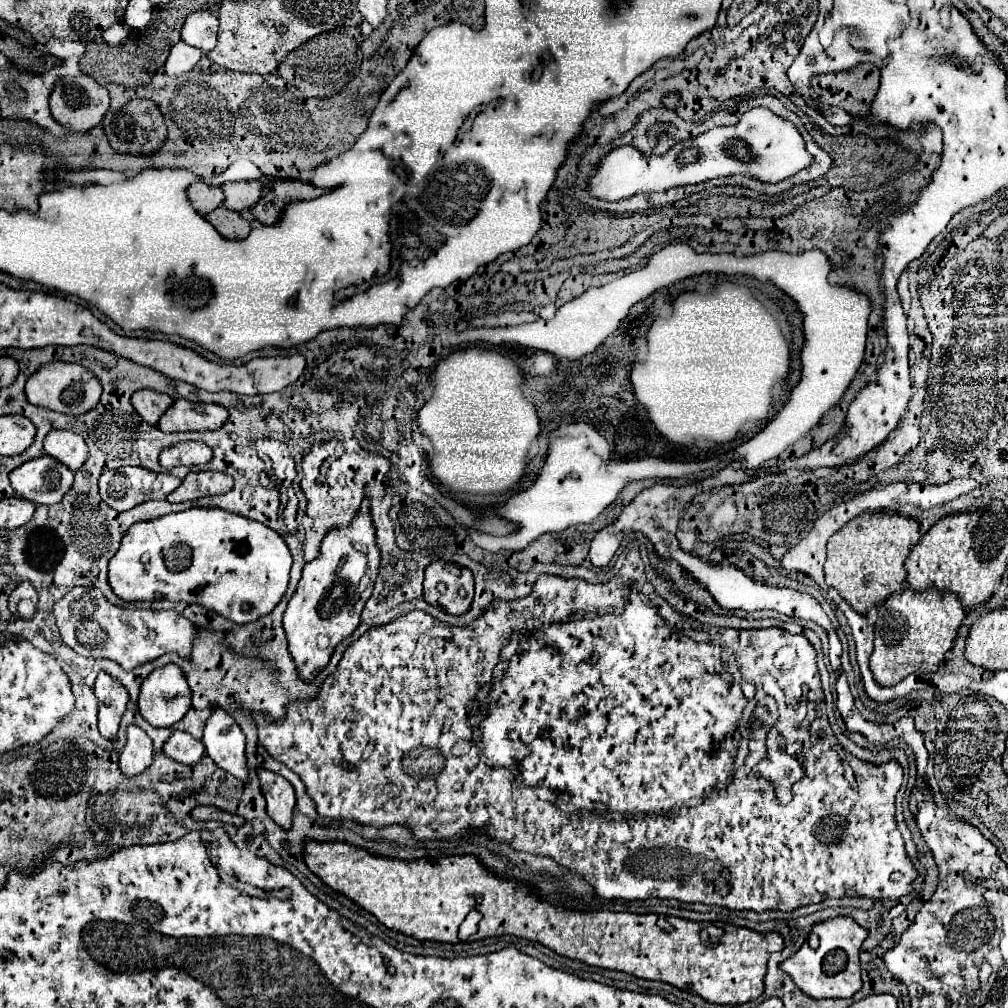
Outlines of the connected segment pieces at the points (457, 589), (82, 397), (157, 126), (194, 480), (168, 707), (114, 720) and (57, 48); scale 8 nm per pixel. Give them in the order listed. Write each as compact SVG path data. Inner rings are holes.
M434 560L424 572L424 600L432 606L440 606L448 614L464 614L470 608L474 596L472 572L464 566ZM444 582L448 590L438 594L436 584Z
M60 360L48 362L26 380L26 400L30 404L70 416L80 416L90 408L94 408L100 400L100 394L102 394L102 386L98 378L90 376L84 366L72 362L60 362Z
M130 100L120 110L108 110L102 120L104 132L116 152L130 154L150 154L162 146L166 140L166 124L164 116L156 102L152 100Z
M190 472L180 488L176 488L172 494L168 494L170 502L186 502L186 500L198 500L204 496L216 496L226 494L234 486L232 476L224 472Z
M168 664L154 670L144 682L138 698L140 714L154 728L170 728L190 708L190 688L178 666Z
M100 672L94 684L94 694L98 698L98 728L100 734L108 740L118 738L118 724L128 706L126 688L116 682L106 672Z
M48 40L46 48L50 54L58 56L58 58L70 58L70 56L82 56L84 54L84 44L80 42L68 42L68 40Z

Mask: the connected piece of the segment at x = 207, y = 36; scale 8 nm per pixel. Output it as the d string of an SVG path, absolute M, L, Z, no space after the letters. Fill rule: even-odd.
M196 10L188 14L182 26L182 40L190 46L198 46L204 52L216 46L216 32L218 32L218 18L206 10Z

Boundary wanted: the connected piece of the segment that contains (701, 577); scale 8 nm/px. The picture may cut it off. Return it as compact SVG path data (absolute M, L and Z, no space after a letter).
M650 538L656 552L664 558L672 558L672 560L678 560L682 564L682 568L692 576L696 578L698 582L702 582L710 594L714 596L714 600L726 608L726 610L746 610L746 612L756 612L756 610L776 610L780 614L794 614L796 618L802 618L802 610L804 610L804 618L806 620L816 620L816 624L820 624L824 630L828 630L828 638L830 638L830 666L832 670L840 670L840 654L842 654L842 644L836 636L836 630L830 622L830 618L826 616L826 612L822 610L820 602L810 596L808 592L798 592L798 590L792 590L792 588L772 588L772 586L766 586L766 584L758 584L754 582L752 578L748 578L742 570L734 568L734 566L722 566L722 564L708 564L704 562L702 558L690 554L690 552L684 552L678 544L676 538Z

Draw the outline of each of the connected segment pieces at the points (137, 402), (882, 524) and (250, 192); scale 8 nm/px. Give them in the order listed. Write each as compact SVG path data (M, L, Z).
M138 390L130 398L134 410L148 422L158 424L160 416L166 412L166 408L172 404L172 398L168 394L156 392L156 390Z
M864 512L852 518L832 536L832 540L828 540L828 560L824 564L826 584L834 586L856 612L866 614L870 606L884 602L902 588L906 580L904 560L920 536L920 524L912 516L900 516L896 512Z
M240 180L240 182L226 182L220 188L224 192L224 206L240 212L244 208L252 208L252 204L258 202L262 184L258 180Z

